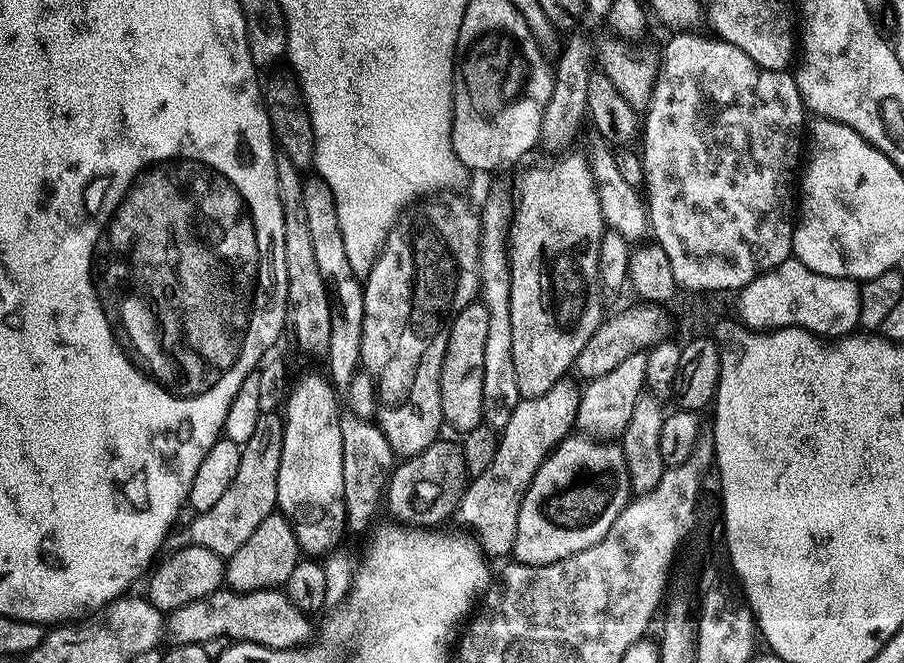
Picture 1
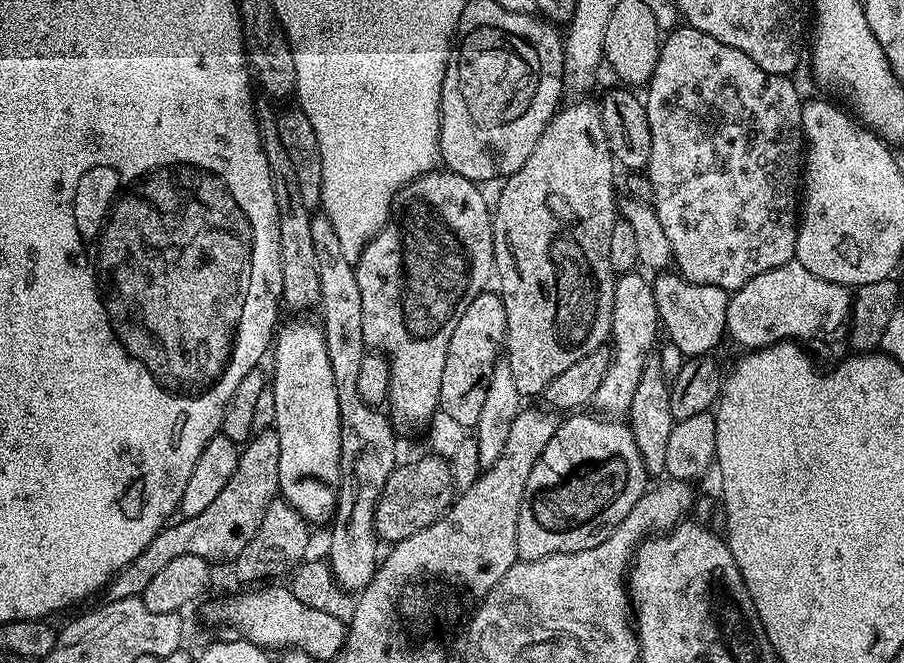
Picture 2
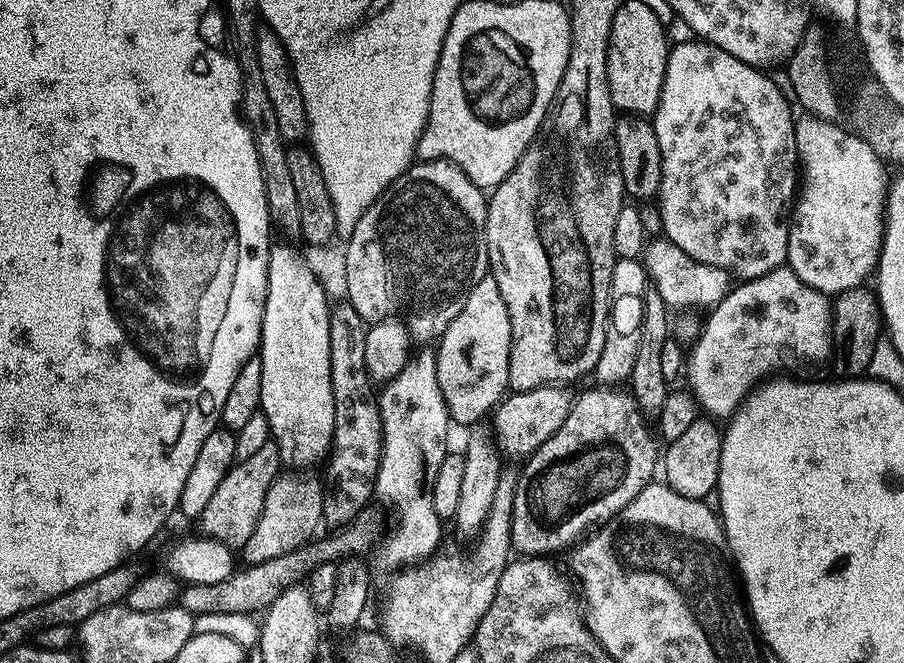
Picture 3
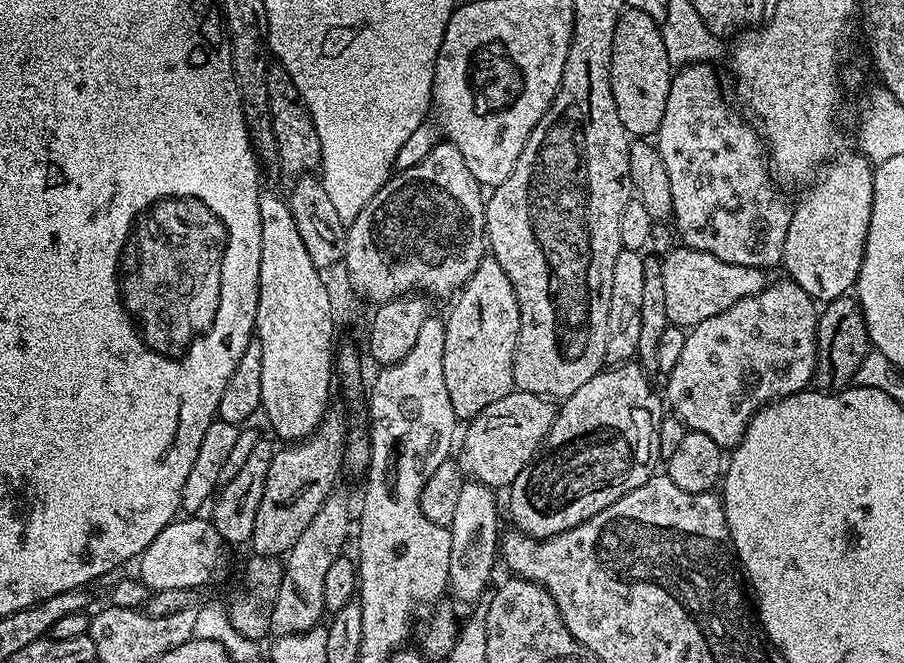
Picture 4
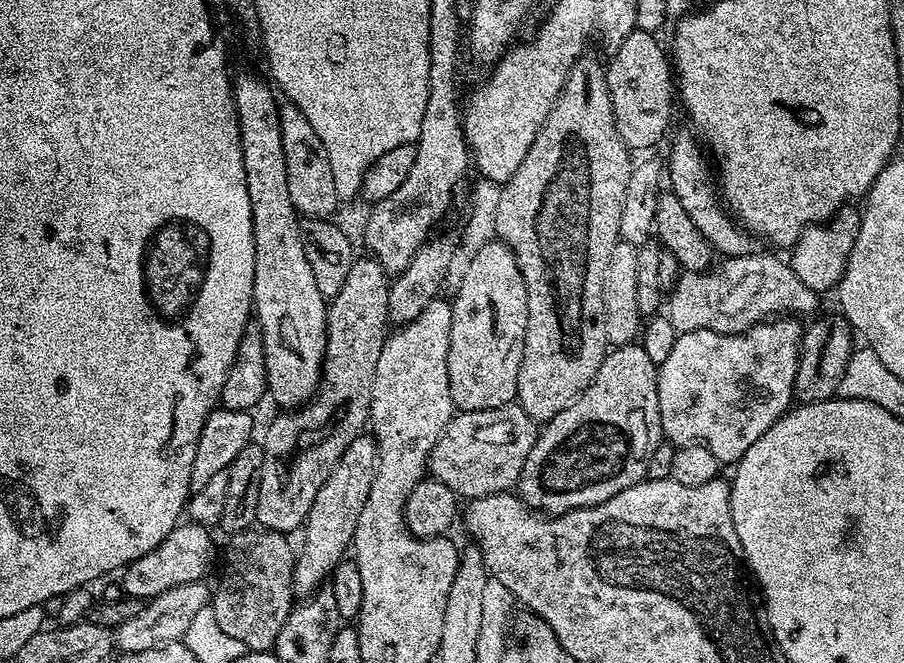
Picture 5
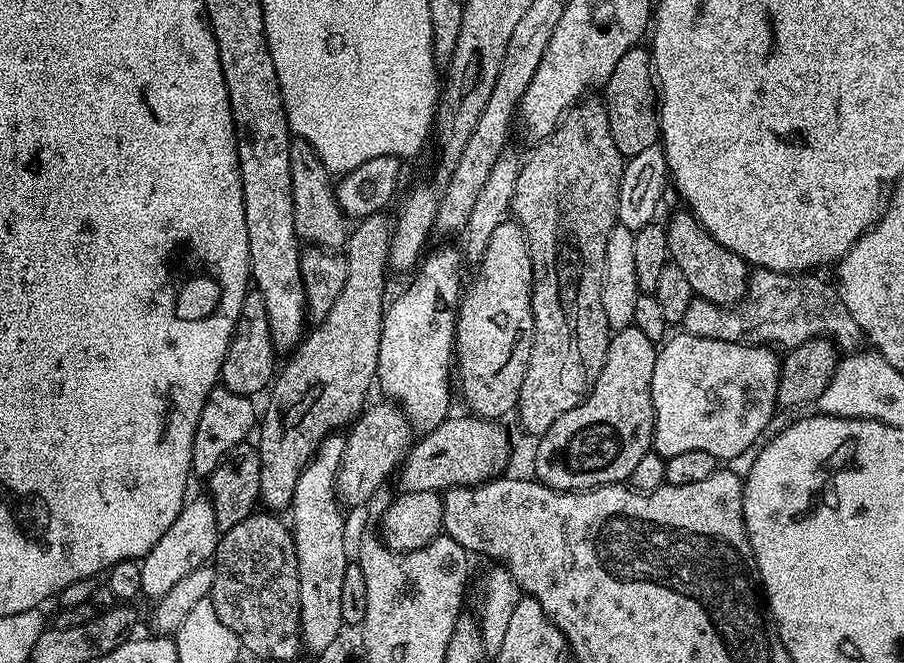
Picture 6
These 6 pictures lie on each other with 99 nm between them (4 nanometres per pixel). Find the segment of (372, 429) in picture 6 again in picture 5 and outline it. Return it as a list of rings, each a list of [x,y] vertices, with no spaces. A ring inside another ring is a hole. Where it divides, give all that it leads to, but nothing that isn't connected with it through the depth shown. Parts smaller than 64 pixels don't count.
[[[362,434],[346,446],[338,466],[330,470],[330,478],[322,482],[314,506],[302,529],[304,545],[299,545],[295,553],[296,565],[292,571],[292,594],[296,598],[313,596],[329,579],[331,572],[341,560],[345,559],[354,538],[354,526],[358,526],[358,517],[362,515],[362,506],[366,506],[366,497],[370,494],[370,482],[374,482],[376,473],[376,441],[371,435]]]

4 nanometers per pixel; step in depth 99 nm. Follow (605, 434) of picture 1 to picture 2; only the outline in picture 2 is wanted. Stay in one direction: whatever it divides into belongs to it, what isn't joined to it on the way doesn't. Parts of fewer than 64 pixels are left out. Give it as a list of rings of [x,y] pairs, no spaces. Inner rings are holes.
[[[633,270],[617,275],[612,286],[614,290],[610,333],[612,349],[608,369],[606,374],[602,374],[602,386],[598,386],[594,401],[595,407],[601,408],[601,410],[599,409],[601,413],[612,418],[627,413],[630,398],[634,398],[634,389],[638,386],[638,382],[642,382],[644,363],[648,361],[648,357],[657,343],[658,319],[652,286],[648,276],[647,278],[639,276],[638,273],[639,271]]]

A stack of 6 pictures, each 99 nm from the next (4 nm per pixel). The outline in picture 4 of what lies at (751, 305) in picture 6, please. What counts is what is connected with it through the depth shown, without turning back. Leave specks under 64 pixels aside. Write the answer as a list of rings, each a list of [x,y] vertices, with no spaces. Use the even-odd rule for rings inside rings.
[[[676,246],[662,260],[662,287],[666,290],[666,314],[669,325],[691,330],[696,325],[730,310],[734,302],[758,294],[766,286],[765,269],[734,266],[687,246]]]

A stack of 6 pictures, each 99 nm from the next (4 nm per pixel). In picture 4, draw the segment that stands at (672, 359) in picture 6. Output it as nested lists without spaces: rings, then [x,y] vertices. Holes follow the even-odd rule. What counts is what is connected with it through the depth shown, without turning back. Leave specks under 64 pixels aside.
[[[791,278],[783,279],[773,284],[771,281],[758,294],[734,302],[730,310],[722,310],[722,314],[714,314],[714,318],[706,318],[706,322],[691,329],[686,335],[686,346],[682,346],[682,355],[678,357],[678,366],[667,373],[666,404],[672,407],[669,408],[671,415],[678,417],[685,429],[714,438],[721,450],[735,448],[759,408],[765,408],[783,396],[805,391],[813,383],[818,304]]]

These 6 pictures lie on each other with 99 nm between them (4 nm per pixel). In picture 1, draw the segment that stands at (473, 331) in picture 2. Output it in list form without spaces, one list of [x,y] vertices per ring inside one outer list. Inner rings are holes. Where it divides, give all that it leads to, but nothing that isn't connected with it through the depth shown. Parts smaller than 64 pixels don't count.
[[[482,302],[468,304],[454,318],[450,326],[450,338],[440,371],[440,401],[444,423],[457,429],[460,434],[468,433],[482,424],[482,370],[486,362],[486,333],[490,316]]]

